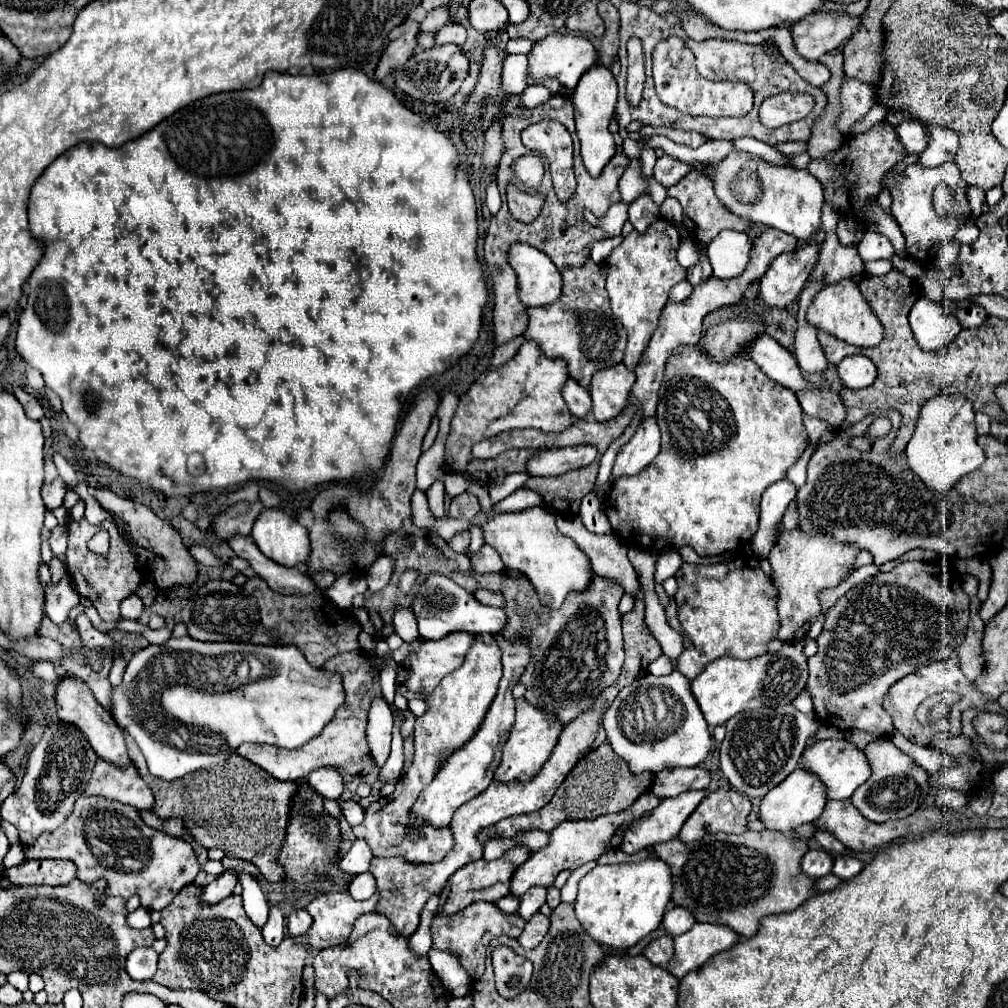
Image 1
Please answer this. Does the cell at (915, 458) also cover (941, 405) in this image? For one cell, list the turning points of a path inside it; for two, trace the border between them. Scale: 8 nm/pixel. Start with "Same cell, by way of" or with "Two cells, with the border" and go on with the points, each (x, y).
Same cell, by way of (927, 432)

